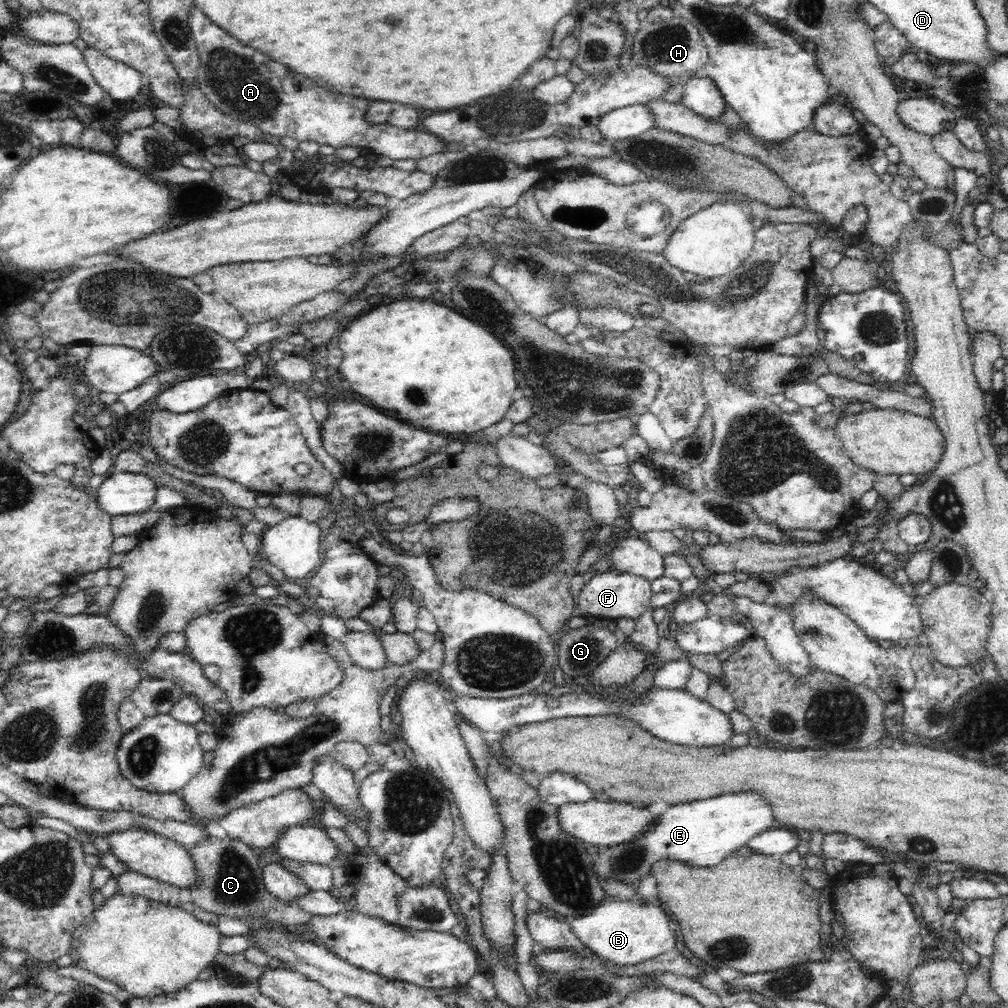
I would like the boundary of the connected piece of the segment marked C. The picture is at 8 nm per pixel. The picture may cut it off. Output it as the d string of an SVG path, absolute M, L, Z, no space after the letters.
M229 836L223 839L212 837L202 840L189 850L198 874L197 881L185 893L187 900L194 906L216 914L240 919L243 916L263 916L267 922L306 924L313 917L293 904L285 904L278 897L266 890L263 881L263 868L258 865L258 858L252 853L252 848L240 840Z

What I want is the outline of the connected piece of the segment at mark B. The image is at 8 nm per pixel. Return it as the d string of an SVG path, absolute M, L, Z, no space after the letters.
M605 895L592 911L574 917L570 925L588 949L614 965L624 966L640 964L675 950L676 936L670 930L671 920L665 908L644 904L632 906L630 900L624 902L620 898Z

